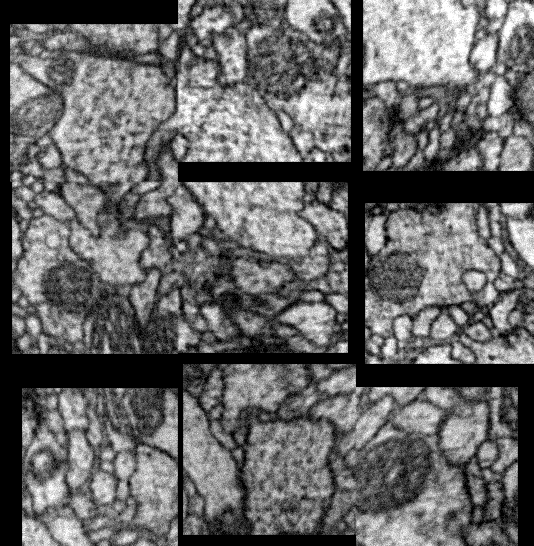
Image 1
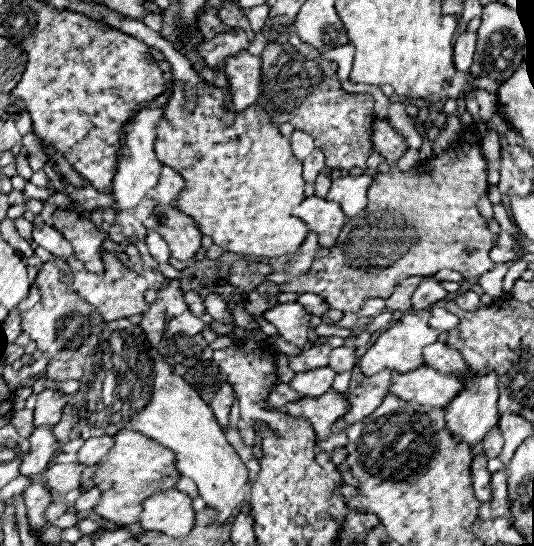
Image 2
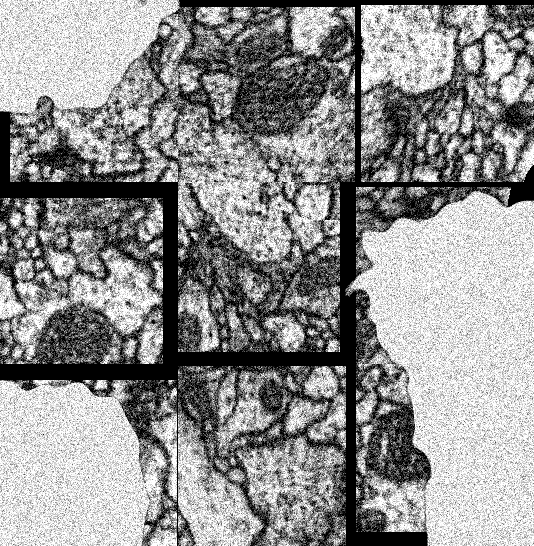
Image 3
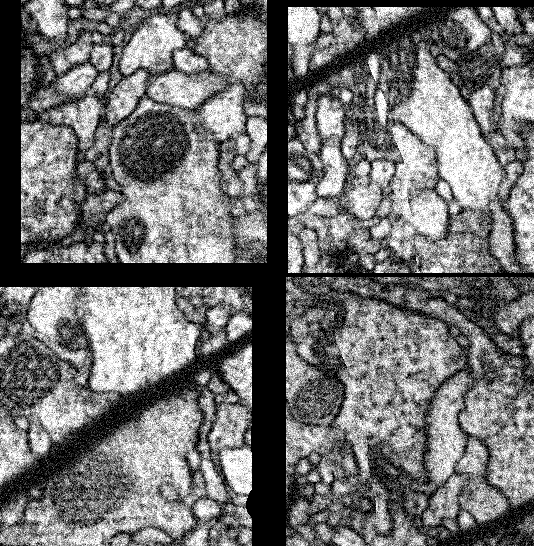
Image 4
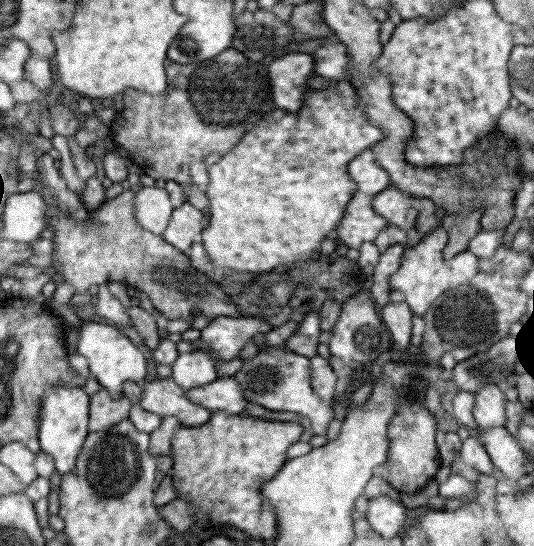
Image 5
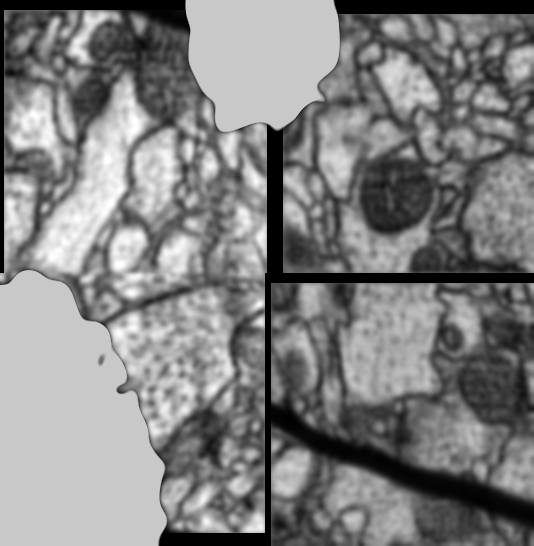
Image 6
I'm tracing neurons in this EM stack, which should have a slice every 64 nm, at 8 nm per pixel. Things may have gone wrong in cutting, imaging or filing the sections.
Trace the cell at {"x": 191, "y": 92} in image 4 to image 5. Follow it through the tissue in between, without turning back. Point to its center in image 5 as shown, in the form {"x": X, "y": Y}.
{"x": 104, "y": 413}

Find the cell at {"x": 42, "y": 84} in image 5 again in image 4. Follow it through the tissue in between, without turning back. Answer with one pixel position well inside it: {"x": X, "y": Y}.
{"x": 217, "y": 316}

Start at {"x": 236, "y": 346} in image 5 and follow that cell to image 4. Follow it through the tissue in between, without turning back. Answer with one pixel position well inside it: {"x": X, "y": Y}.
{"x": 51, "y": 10}

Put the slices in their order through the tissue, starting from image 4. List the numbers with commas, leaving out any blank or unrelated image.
4, 2, 1, 6, 3, 5

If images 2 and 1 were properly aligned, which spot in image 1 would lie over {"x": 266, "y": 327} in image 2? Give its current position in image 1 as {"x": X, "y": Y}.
{"x": 286, "y": 328}

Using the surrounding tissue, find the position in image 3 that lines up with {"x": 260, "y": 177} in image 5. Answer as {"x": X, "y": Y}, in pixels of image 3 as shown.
{"x": 236, "y": 178}

